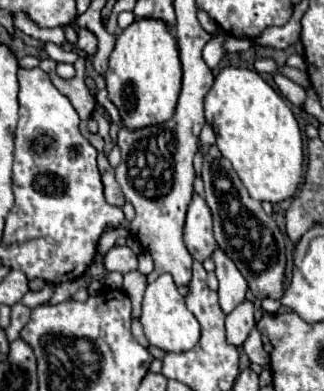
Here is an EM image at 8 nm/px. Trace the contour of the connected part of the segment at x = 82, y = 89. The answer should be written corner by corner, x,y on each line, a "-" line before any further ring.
80,57
75,63
74,68
76,70
76,76
69,81
61,79
57,73
55,73
55,67
57,63
53,59
43,59
41,61
41,69
51,77
51,83
57,87
59,93
63,93
71,105
75,107
75,111
79,113
79,119
81,119
81,133
87,135
89,129
87,129
87,119
95,107
95,99
93,95
89,93
87,85
85,84
85,64
86,57

